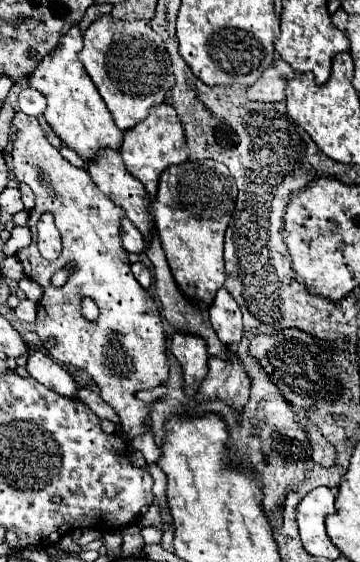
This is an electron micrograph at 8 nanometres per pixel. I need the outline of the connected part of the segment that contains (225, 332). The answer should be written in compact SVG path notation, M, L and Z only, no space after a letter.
M222 287L208 307L210 323L224 345L236 345L242 337L242 311L234 297Z

